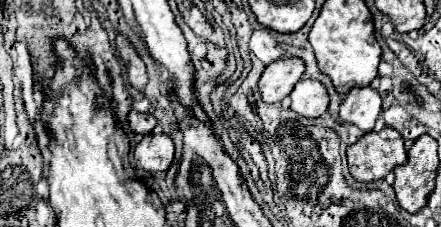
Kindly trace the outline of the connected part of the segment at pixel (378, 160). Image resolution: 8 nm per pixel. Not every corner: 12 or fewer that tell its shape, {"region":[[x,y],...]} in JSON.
{"region":[[388,126],[348,146],[358,182],[382,180],[408,160],[404,138]]}

